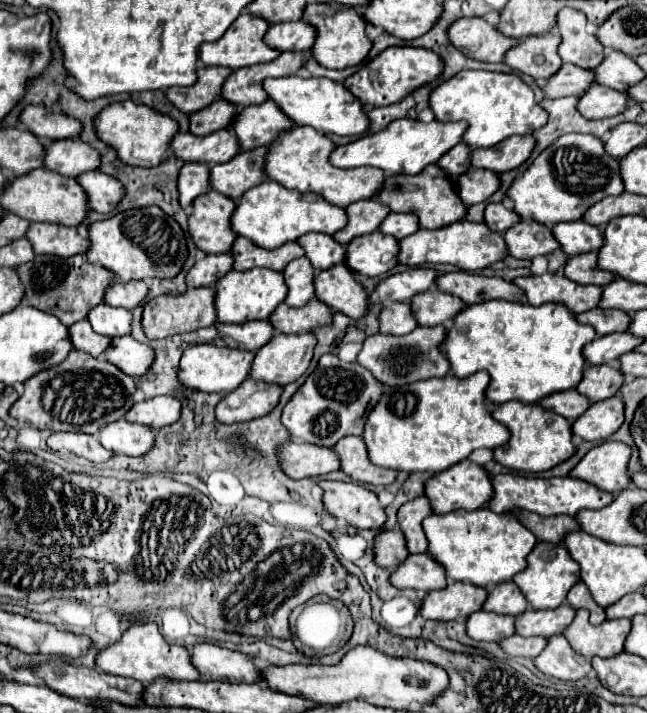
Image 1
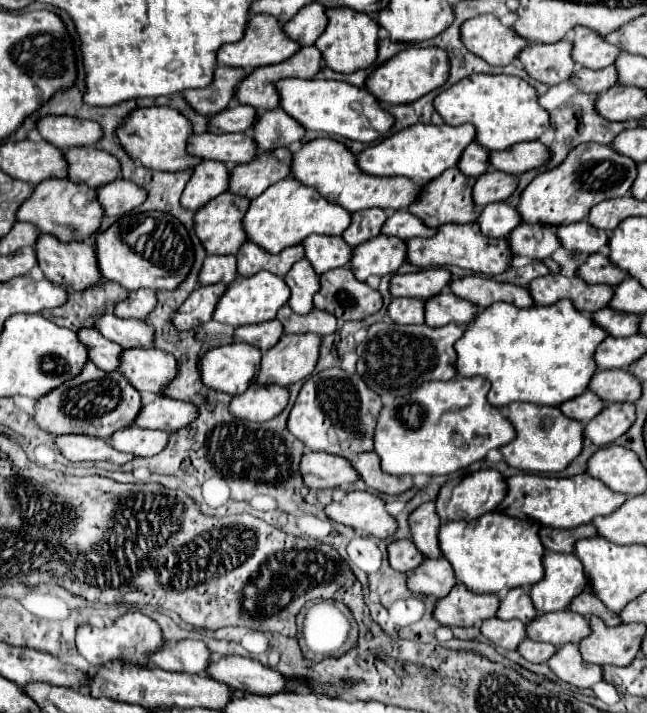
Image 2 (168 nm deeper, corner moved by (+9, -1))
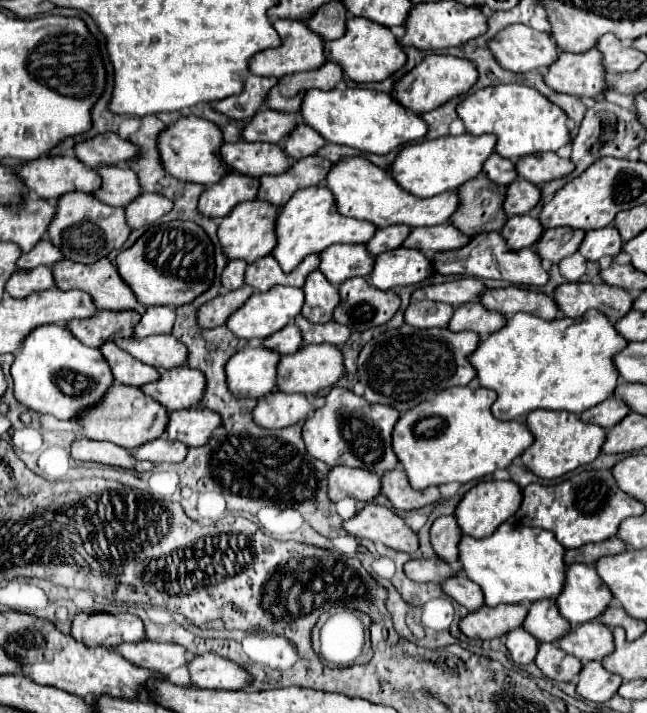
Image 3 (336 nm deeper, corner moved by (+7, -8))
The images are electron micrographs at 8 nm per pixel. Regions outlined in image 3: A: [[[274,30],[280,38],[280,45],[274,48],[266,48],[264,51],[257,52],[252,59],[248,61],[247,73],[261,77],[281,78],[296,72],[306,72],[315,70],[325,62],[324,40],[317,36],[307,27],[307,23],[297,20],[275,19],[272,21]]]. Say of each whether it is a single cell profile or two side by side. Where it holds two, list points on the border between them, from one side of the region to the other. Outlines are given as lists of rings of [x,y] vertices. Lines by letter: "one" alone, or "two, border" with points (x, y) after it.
A: one

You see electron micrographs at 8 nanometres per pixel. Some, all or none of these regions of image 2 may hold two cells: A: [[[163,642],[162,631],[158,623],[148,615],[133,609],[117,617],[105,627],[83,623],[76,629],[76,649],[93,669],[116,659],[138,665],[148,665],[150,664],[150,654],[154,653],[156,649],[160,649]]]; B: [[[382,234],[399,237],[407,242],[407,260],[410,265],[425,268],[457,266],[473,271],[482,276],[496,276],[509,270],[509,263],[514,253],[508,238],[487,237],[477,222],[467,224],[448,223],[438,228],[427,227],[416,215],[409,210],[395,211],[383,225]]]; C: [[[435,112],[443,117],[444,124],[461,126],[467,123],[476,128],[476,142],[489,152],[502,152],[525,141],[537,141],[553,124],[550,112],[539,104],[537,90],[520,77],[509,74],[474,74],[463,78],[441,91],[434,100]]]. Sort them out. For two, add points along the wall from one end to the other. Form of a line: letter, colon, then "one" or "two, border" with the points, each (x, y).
A: one
B: two, border (438, 228), (432, 236), (415, 236), (405, 241)
C: one

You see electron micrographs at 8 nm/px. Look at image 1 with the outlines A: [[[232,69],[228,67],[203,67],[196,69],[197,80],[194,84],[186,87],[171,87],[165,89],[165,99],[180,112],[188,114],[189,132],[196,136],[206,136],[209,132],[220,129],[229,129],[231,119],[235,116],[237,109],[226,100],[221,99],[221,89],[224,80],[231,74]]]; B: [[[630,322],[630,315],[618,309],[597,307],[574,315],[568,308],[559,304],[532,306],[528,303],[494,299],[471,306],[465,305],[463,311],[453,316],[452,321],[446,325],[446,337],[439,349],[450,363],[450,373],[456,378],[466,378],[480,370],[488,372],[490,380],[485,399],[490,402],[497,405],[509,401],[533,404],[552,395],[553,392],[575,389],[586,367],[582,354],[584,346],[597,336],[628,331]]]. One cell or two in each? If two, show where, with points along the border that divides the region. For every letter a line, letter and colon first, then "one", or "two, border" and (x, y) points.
A: two, border (220, 99), (216, 98), (188, 115)
B: two, border (575, 315), (574, 318), (579, 323), (588, 324), (597, 335)

